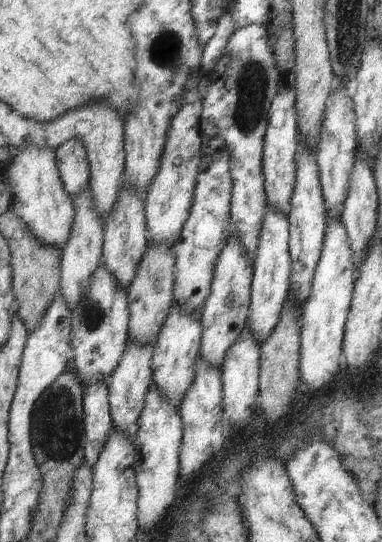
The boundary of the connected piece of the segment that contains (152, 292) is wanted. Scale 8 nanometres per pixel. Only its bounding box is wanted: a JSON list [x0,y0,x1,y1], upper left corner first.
[128,245,176,348]

